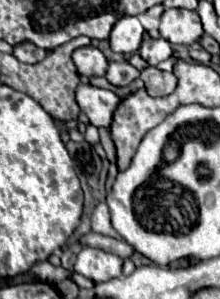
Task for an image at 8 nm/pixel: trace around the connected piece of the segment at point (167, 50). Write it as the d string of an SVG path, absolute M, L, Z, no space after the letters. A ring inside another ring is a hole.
M144 39L142 47L140 47L140 55L150 63L150 65L158 65L164 59L168 59L172 55L172 45L166 43L166 39Z

